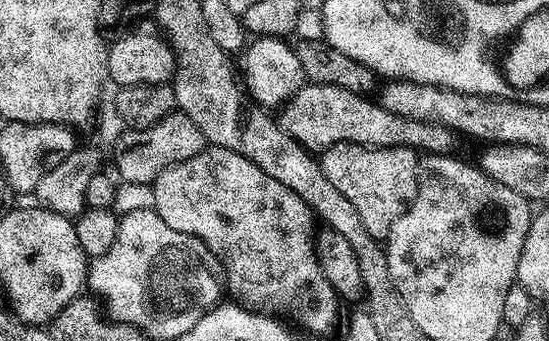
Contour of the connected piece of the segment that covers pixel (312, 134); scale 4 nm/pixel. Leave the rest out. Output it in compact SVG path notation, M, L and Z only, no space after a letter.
M307 82L285 103L281 113L283 115L277 118L279 125L289 132L289 136L293 136L293 140L312 152L325 151L333 144L352 142L373 148L409 146L416 152L428 150L428 155L443 156L450 151L447 149L453 139L453 132L449 128L421 120L405 120L405 116L393 116L393 112L385 112L378 101L333 84Z

